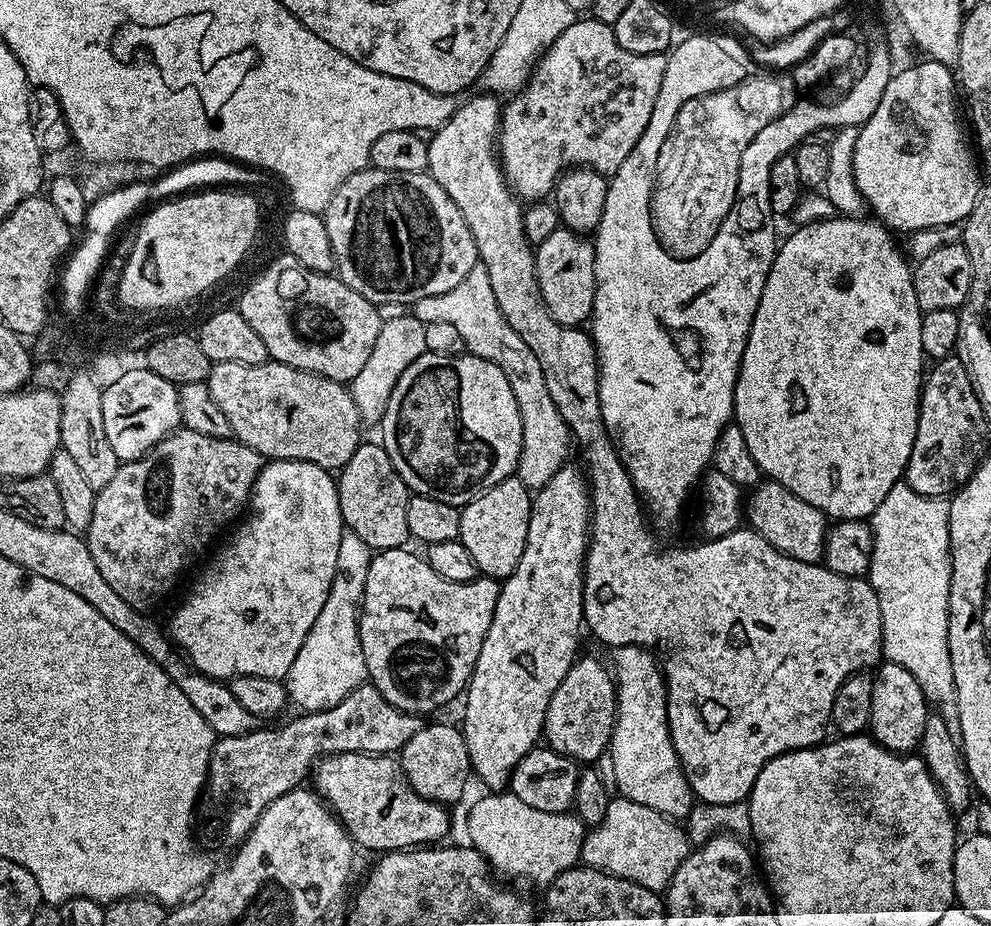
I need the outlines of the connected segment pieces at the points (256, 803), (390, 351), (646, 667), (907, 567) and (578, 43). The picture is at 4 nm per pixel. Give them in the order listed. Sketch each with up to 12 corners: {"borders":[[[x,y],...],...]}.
{"borders":[[[371,682],[277,728],[222,736],[194,813],[212,848],[325,756],[399,753],[422,727]],[[411,314],[381,323],[350,391],[361,425],[379,425],[406,367],[427,351]],[[613,649],[617,793],[673,820],[696,804],[659,661]],[[895,484],[870,517],[883,659],[959,741],[947,499]],[[577,18],[503,105],[521,201],[638,146],[665,53]]]}

